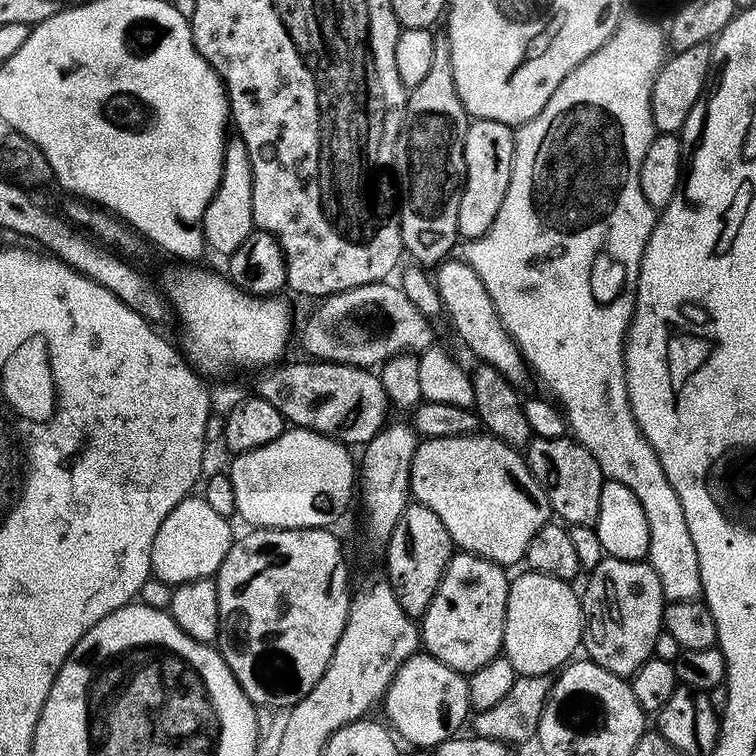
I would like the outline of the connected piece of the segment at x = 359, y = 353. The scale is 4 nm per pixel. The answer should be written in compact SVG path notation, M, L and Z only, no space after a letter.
M395 283L358 286L336 296L323 297L317 304L320 305L313 310L304 328L304 348L309 357L347 361L372 370L401 352L420 354L429 347L428 332L424 329L430 322Z

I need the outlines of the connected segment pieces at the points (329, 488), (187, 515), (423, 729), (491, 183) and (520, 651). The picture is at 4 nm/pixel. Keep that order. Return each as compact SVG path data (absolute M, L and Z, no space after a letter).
M289 427L278 438L274 438L274 442L266 442L266 446L258 446L258 450L250 450L249 452L241 452L231 461L226 475L230 478L230 482L234 486L234 502L236 503L235 515L241 516L252 528L327 528L335 525L335 520L343 514L348 508L348 503L353 503L354 489L358 484L358 468L354 463L354 456L351 456L349 449L344 444L334 440L322 433L312 432L310 429Z
M189 494L182 502L178 502L178 506L174 506L174 510L170 510L170 514L166 514L166 522L162 522L162 526L158 526L158 534L154 534L152 576L173 586L215 577L222 566L222 558L226 558L234 539L228 523L229 517L218 514L218 510L214 510L214 506L210 506L210 502L206 502L203 495Z
M417 654L402 662L402 666L394 674L388 693L382 701L383 708L388 715L387 723L401 741L409 740L420 748L432 750L437 744L457 735L463 729L460 727L468 712L470 716L468 681L461 673L438 662L433 656Z
M477 119L469 123L464 135L466 178L464 193L458 206L458 233L465 241L476 240L486 234L494 218L498 218L498 206L502 206L502 198L506 198L506 186L510 186L515 145L513 125Z
M524 570L520 577L508 585L508 605L504 623L503 655L507 656L514 670L521 676L547 676L555 673L573 659L575 648L579 649L584 635L584 611L580 609L580 596L567 580L559 580L541 572Z

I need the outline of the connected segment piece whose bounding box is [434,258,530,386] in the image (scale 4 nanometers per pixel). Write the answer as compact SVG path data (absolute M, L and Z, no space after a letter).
M456 259L445 260L435 269L436 274L434 272L434 285L444 303L446 316L452 319L461 342L477 356L475 359L479 363L494 366L502 378L509 380L513 386L521 386L527 382L528 376L530 380L530 369L524 363L524 355L513 342L511 334L505 330L486 286L482 286L482 278L478 278L478 274L463 259Z

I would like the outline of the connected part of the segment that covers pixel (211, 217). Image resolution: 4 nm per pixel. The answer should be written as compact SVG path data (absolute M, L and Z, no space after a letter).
M229 139L224 146L224 165L220 185L214 198L210 198L210 206L206 206L206 214L198 225L205 245L209 249L213 248L221 258L231 256L232 252L238 250L238 246L242 246L242 242L246 242L246 238L252 235L254 231L253 194L254 182L250 154L240 139Z

